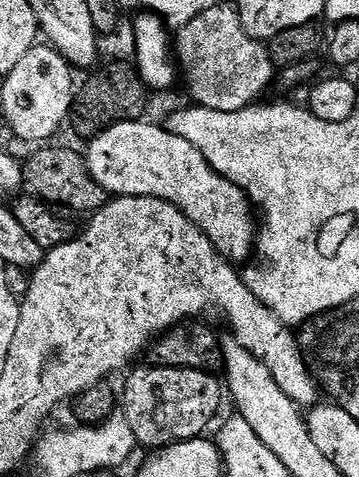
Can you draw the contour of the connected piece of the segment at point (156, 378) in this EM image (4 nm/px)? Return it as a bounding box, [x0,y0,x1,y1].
[123,366,222,449]

